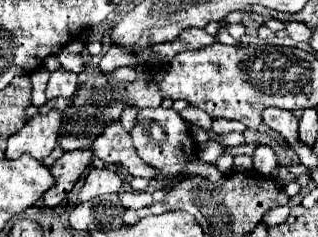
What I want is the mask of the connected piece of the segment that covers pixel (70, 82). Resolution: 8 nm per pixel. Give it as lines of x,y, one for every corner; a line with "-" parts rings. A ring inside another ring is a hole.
57,69
51,73
49,77
49,85
47,85
47,99
53,99
53,97
71,97
75,93
75,87
77,87
77,73
71,73
64,69

